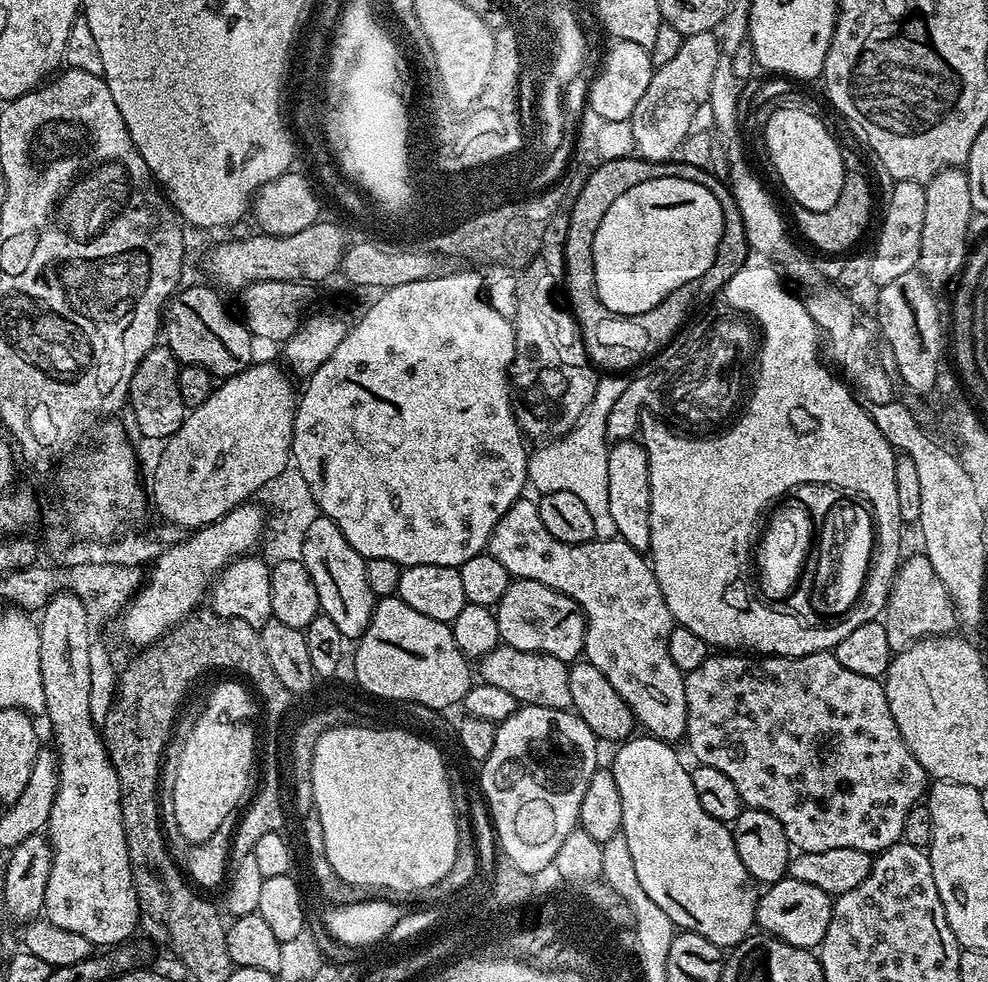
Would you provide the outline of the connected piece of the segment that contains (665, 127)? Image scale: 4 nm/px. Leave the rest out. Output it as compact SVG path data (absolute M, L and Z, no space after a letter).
M703 32L686 36L678 55L666 66L656 68L650 78L650 86L646 86L646 94L638 98L638 106L634 106L631 118L632 143L635 151L646 160L672 160L677 155L682 143L689 139L688 131L692 128L692 119L696 111L709 103L708 95L711 94L711 83L714 79L714 70L717 69L720 42L715 39L712 32Z

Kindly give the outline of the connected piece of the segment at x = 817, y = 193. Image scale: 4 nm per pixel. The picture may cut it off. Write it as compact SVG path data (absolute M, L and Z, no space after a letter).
M804 106L780 107L775 109L762 131L772 168L788 191L792 204L806 206L806 210L830 210L842 194L842 182L846 165L840 148L828 128Z

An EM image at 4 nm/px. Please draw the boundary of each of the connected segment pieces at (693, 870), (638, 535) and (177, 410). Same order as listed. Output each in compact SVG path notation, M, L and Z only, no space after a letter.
M636 734L623 741L617 748L620 749L617 750L616 757L610 764L610 770L614 774L614 782L618 782L618 794L622 794L622 834L626 838L626 846L630 846L630 858L634 858L634 874L638 878L642 890L646 890L646 894L650 894L650 902L654 902L654 906L662 906L662 910L666 910L666 914L672 919L672 923L677 929L702 934L702 938L714 942L722 950L735 948L748 937L756 924L758 885L749 876L746 866L742 866L742 858L738 858L738 850L734 846L731 827L710 818L710 814L706 814L706 810L702 810L701 804L698 803L698 794L694 794L692 773L687 767L684 769L679 754L672 749L675 747L669 741L657 740L656 737L647 734Z
M639 439L617 440L609 447L606 478L617 537L641 554L647 553L650 546L650 462Z
M157 346L149 350L142 362L138 362L132 380L128 383L127 407L132 407L136 428L148 440L163 442L174 435L178 426L182 426L186 409L182 394L178 394L178 374L181 367L180 361L167 346Z

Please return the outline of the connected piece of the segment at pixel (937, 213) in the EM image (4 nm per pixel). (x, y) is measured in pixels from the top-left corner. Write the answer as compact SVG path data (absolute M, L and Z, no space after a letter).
M963 167L944 168L924 185L926 214L922 217L922 242L920 243L921 277L938 290L947 280L955 281L961 275L970 252L970 237L967 227L972 216L970 182Z

